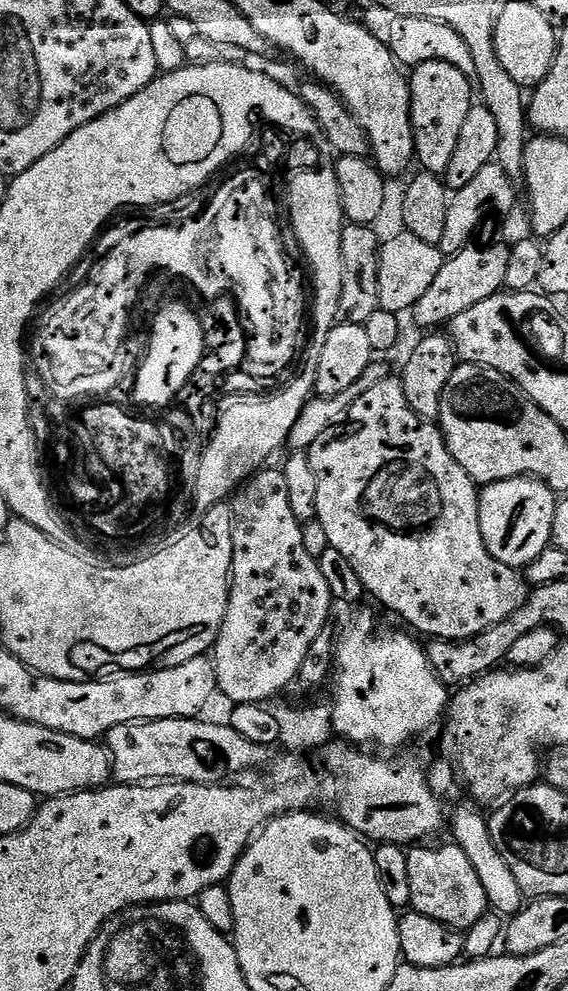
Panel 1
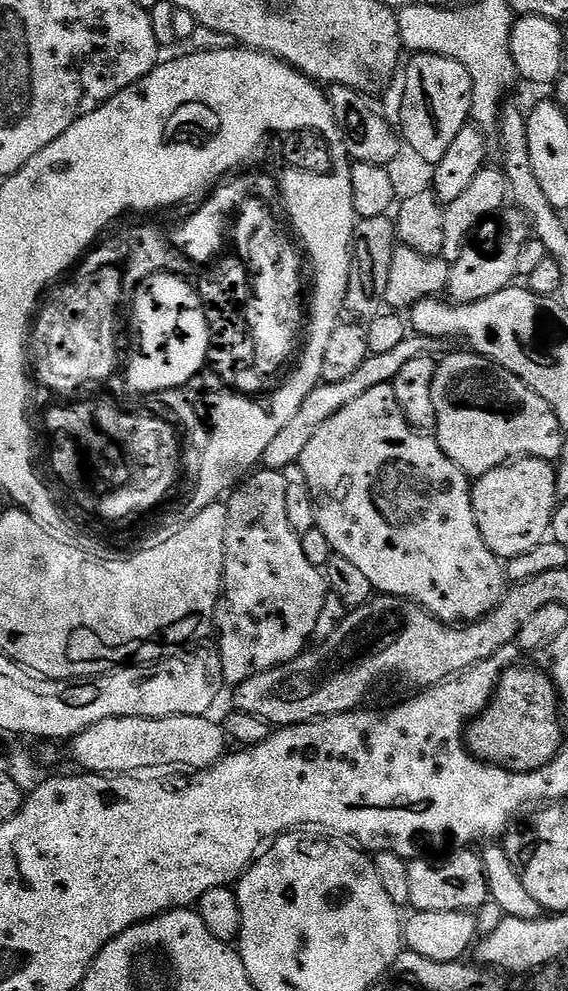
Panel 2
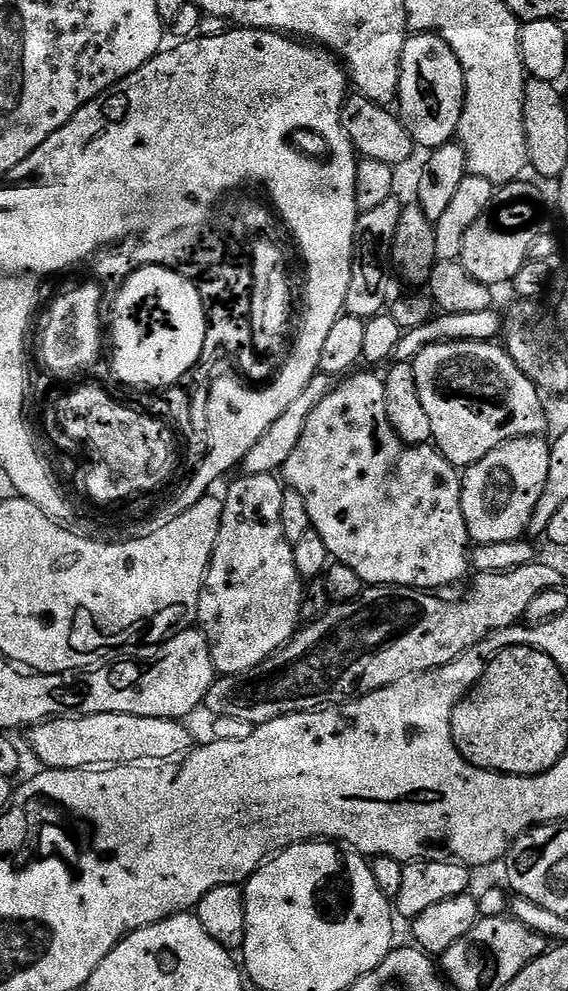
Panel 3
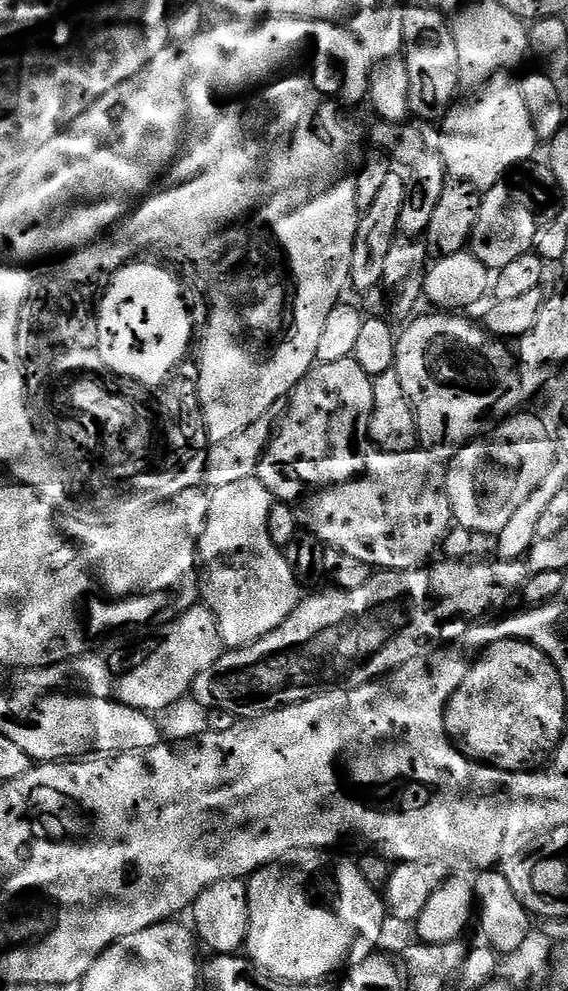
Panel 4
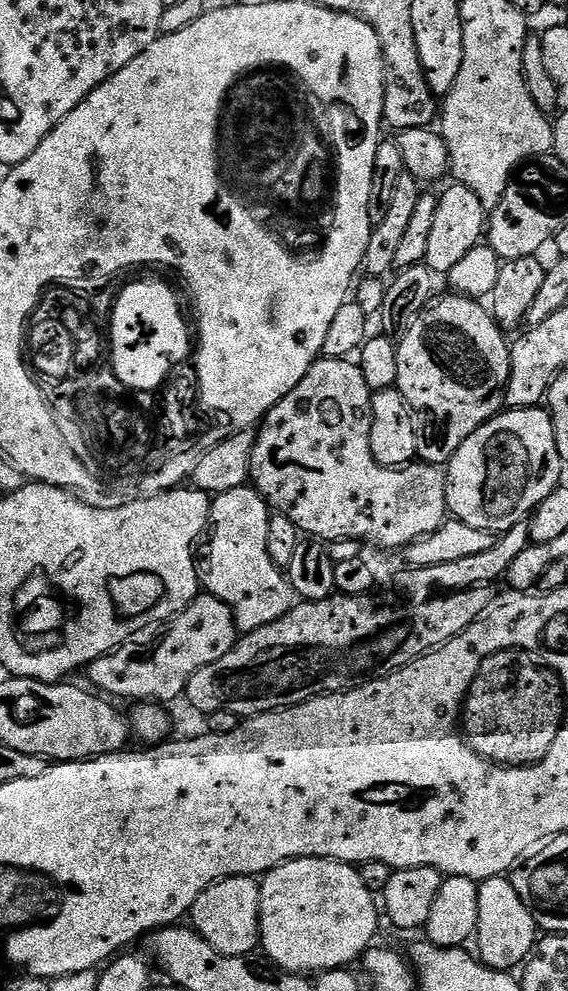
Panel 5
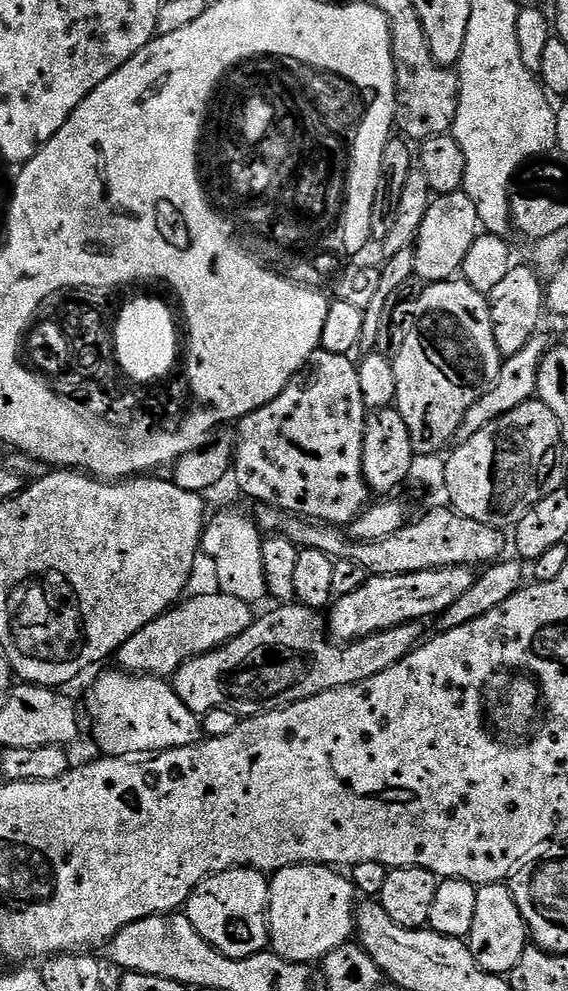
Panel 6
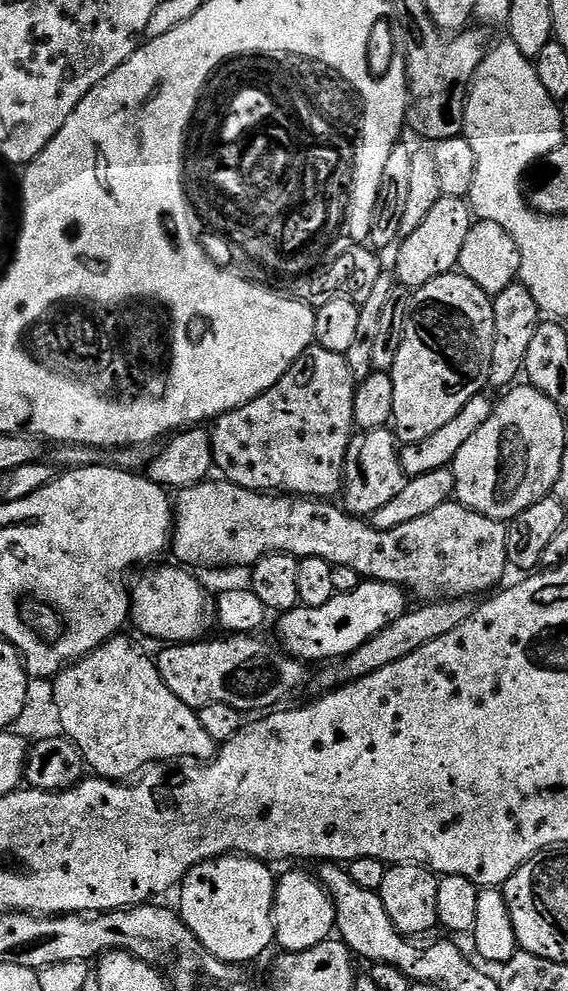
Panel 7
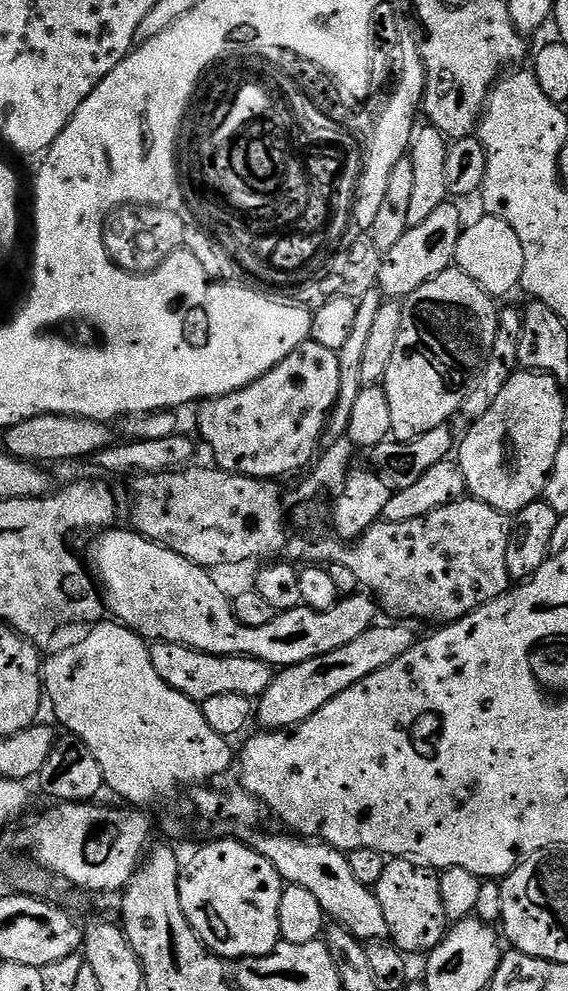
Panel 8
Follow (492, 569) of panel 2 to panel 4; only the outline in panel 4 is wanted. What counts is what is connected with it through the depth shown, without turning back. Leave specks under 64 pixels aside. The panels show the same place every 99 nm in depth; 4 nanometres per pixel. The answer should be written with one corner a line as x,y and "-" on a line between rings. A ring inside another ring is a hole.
355,358
343,360
334,364
320,364
315,370
308,373
296,387
291,397
292,409
280,428
280,434
271,439
263,459
260,460
258,479
270,490
270,494
281,504
290,504
298,510
300,523
305,529
308,528
313,537
329,549
337,548
340,554
358,562
368,564
372,570
383,570
385,572
410,572
425,567
428,559
435,554
436,548
443,549
449,536
454,529
454,517
452,514
452,503
448,493
448,474
445,465
437,460
431,452
417,450
414,452
381,452
372,440
370,424
374,414
374,380
373,377
358,366

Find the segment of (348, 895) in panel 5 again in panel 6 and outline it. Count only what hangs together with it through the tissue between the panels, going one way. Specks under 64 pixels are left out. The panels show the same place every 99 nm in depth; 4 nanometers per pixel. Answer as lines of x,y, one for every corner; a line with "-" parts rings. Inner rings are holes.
291,864
271,877
268,886
268,934
271,951
291,964
309,966
323,961
338,946
349,943
356,931
358,893
343,871
326,864

